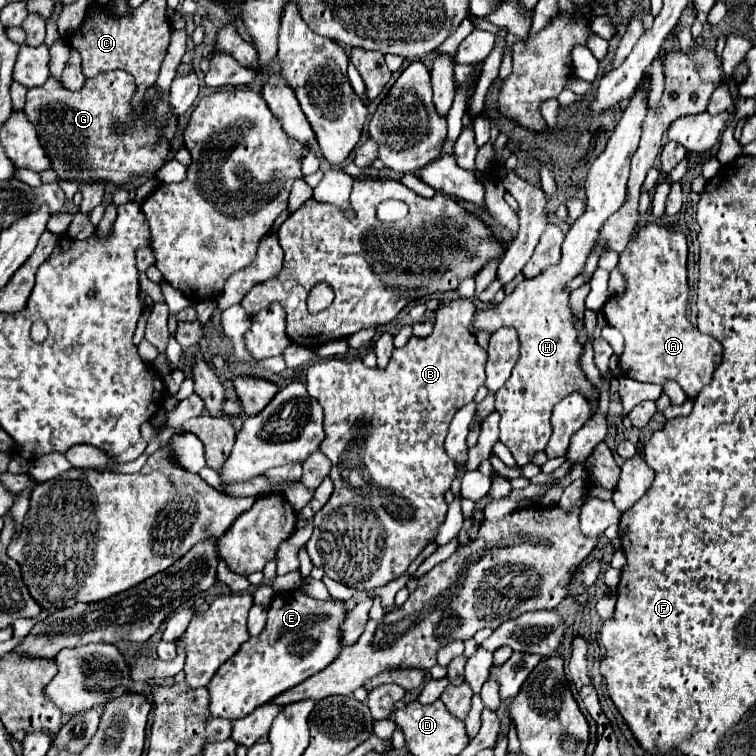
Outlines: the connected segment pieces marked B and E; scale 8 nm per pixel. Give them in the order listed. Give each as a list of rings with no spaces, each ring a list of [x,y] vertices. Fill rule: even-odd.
[[[454,299],[446,305],[442,305],[436,311],[436,323],[434,323],[434,331],[430,333],[430,337],[410,337],[408,343],[400,349],[392,351],[392,357],[386,365],[386,369],[378,369],[378,367],[366,367],[362,359],[326,359],[326,361],[314,361],[308,371],[306,371],[306,385],[308,385],[308,393],[312,397],[318,399],[318,403],[324,407],[324,441],[320,445],[320,451],[332,461],[332,471],[330,471],[330,479],[334,483],[334,493],[328,499],[328,503],[314,515],[314,533],[310,537],[310,541],[306,543],[308,555],[312,559],[314,565],[322,567],[324,573],[328,577],[332,577],[334,581],[340,581],[352,589],[378,589],[382,585],[386,585],[390,579],[396,579],[398,575],[402,575],[408,565],[416,559],[416,555],[430,543],[434,541],[436,535],[436,527],[442,523],[442,519],[446,517],[448,505],[444,501],[444,493],[450,489],[450,483],[456,475],[456,461],[446,453],[444,449],[444,439],[448,435],[448,425],[454,417],[454,413],[458,409],[462,409],[466,403],[470,403],[478,391],[480,385],[486,383],[486,351],[478,345],[476,337],[470,333],[470,323],[476,315],[476,305],[470,299]],[[346,479],[356,479],[356,489],[346,481]]]
[[[302,589],[276,595],[270,603],[268,621],[262,633],[242,643],[238,653],[234,653],[234,657],[230,657],[230,661],[212,677],[208,685],[212,715],[240,719],[258,705],[272,701],[278,693],[326,669],[342,651],[340,627],[346,615],[346,605],[340,599],[318,601]]]

